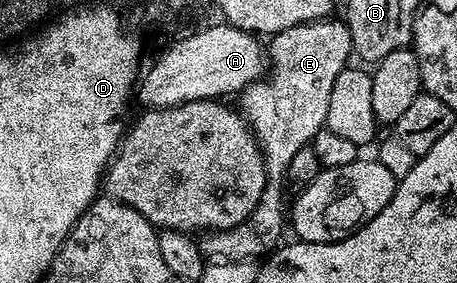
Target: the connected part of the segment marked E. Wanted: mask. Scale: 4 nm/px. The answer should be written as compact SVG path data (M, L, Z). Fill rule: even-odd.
M322 20L319 22L301 22L295 28L287 28L282 34L272 35L267 42L268 73L261 81L253 82L245 90L240 91L240 109L246 122L257 137L261 146L261 155L265 157L265 187L263 196L251 212L251 216L243 224L230 230L209 232L200 239L199 247L209 262L234 262L235 260L261 260L278 249L282 241L281 233L287 230L287 202L281 199L281 185L286 185L291 159L299 148L312 143L315 132L325 129L327 120L327 104L331 100L331 87L335 85L335 76L350 65L349 58L354 57L351 44L351 32L344 21Z

